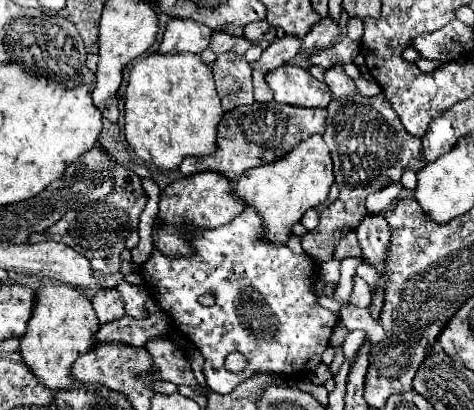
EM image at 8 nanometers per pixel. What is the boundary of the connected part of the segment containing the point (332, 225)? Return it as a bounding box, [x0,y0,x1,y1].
[301,65,425,261]

